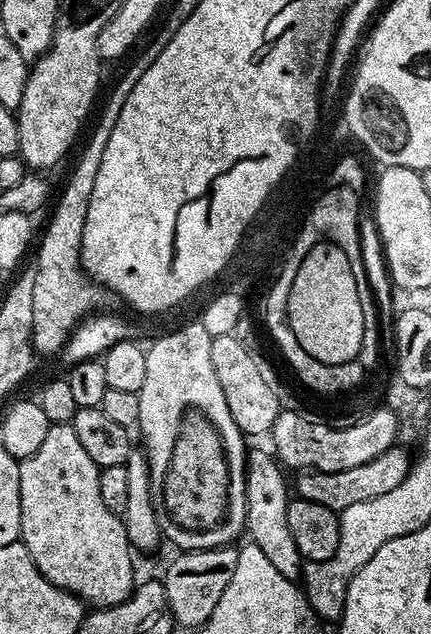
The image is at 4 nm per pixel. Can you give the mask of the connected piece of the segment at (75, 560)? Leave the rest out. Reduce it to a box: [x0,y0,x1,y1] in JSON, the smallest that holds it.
[19,424,137,608]

